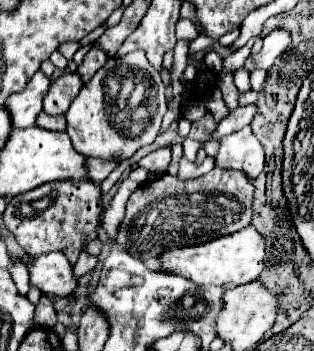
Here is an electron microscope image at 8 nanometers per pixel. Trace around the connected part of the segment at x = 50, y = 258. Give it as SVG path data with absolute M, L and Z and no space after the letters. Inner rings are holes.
M51 252L33 258L29 274L31 284L37 286L43 294L69 298L77 290L77 278L73 274L73 266L69 264L63 252Z

